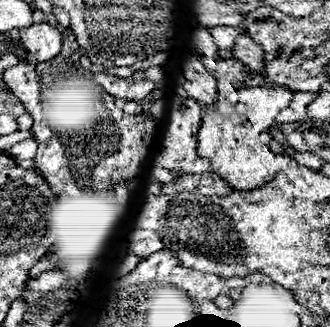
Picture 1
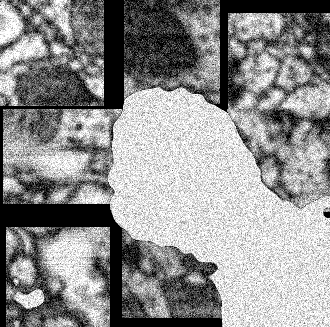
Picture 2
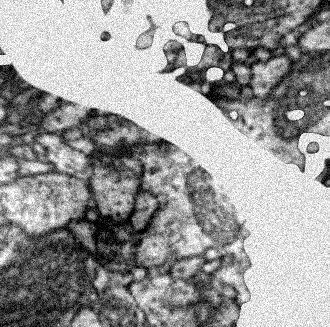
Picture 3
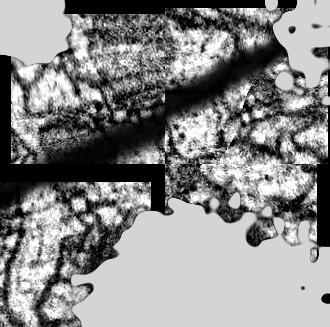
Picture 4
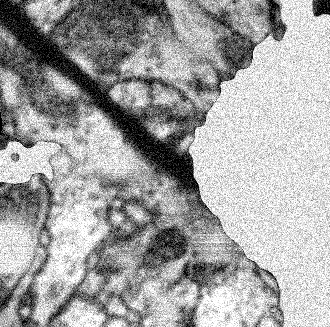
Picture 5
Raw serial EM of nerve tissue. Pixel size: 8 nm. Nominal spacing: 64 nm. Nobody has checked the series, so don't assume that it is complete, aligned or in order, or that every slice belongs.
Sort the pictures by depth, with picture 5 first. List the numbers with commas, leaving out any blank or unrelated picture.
5, 3, 4, 2, 1

